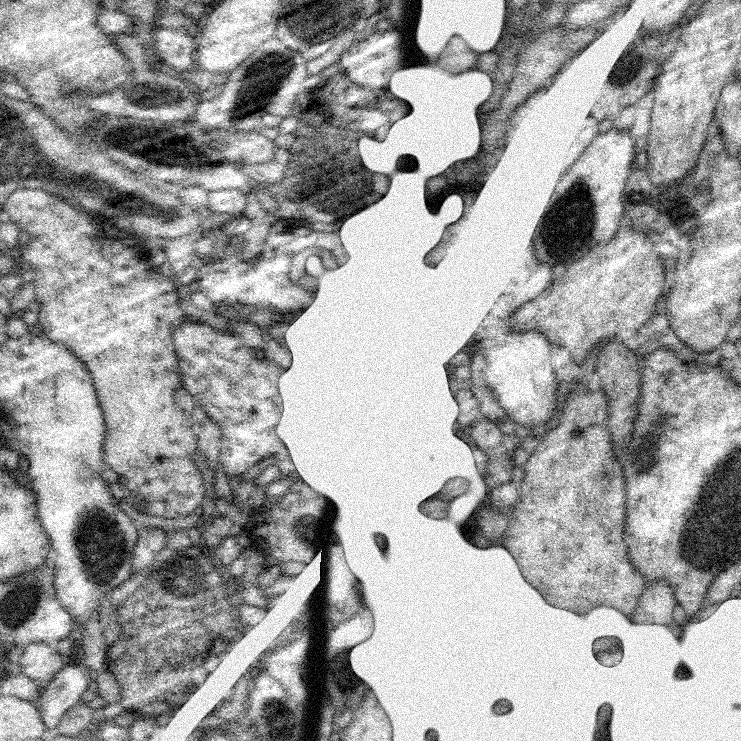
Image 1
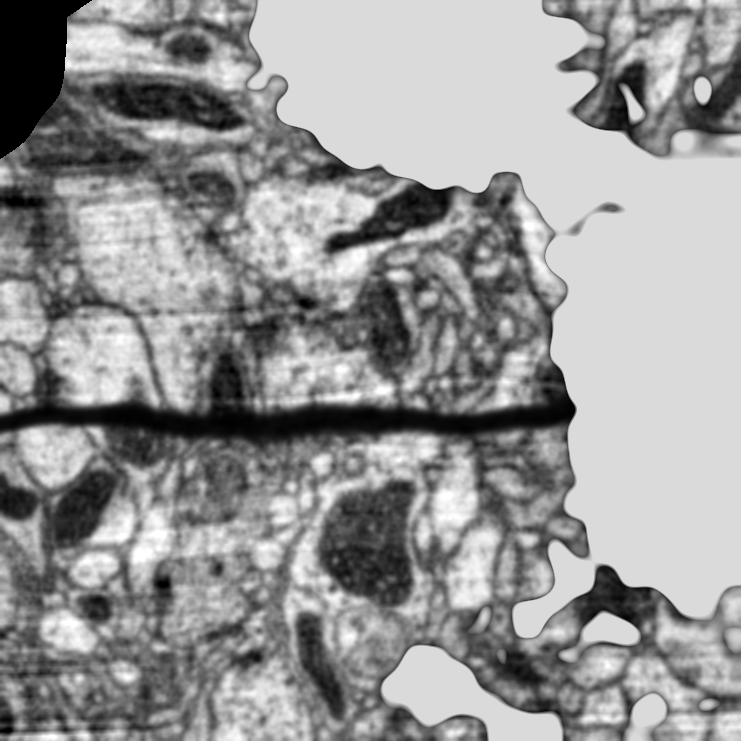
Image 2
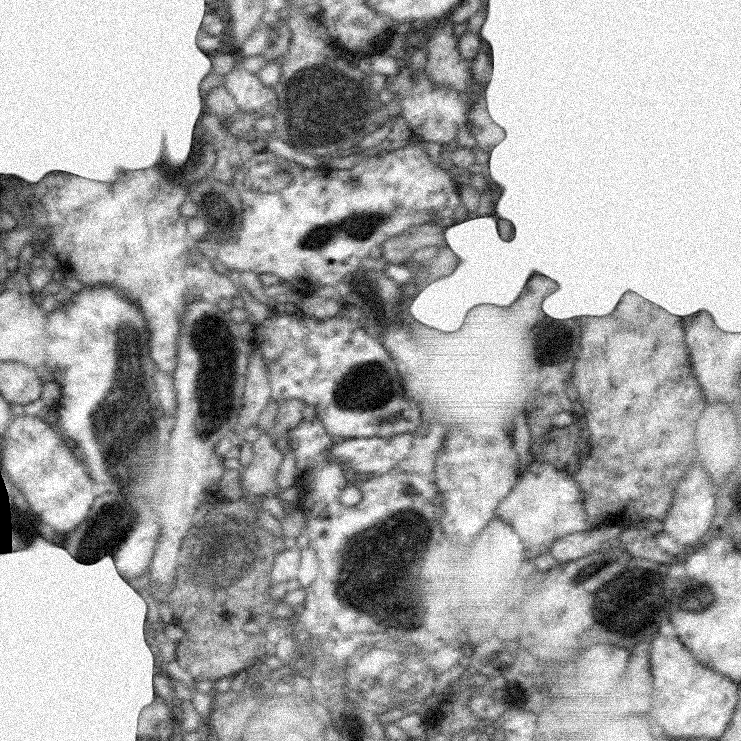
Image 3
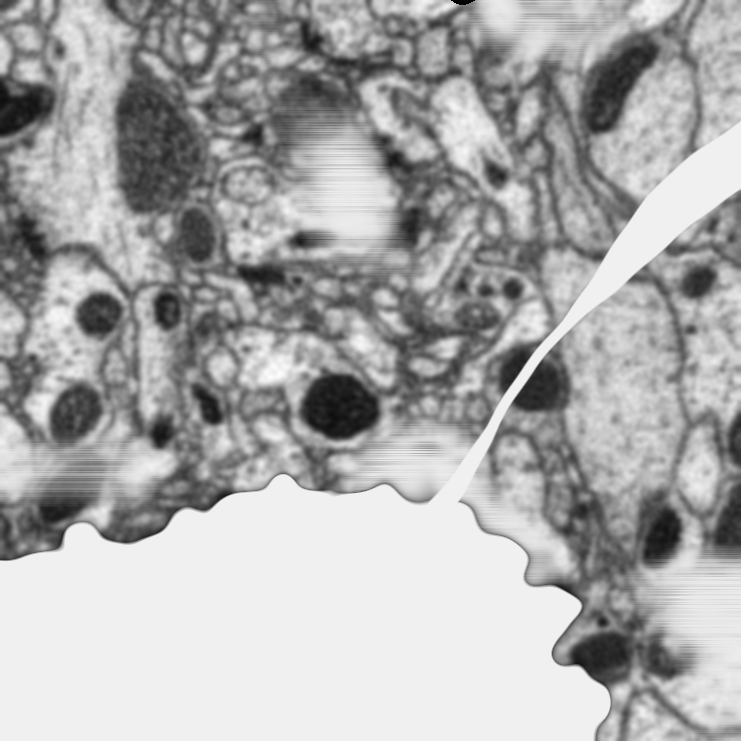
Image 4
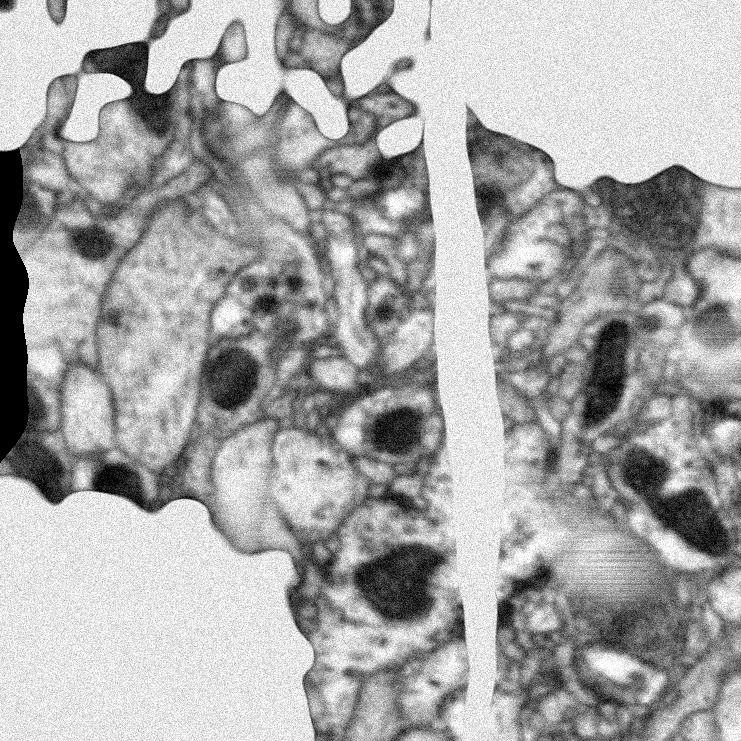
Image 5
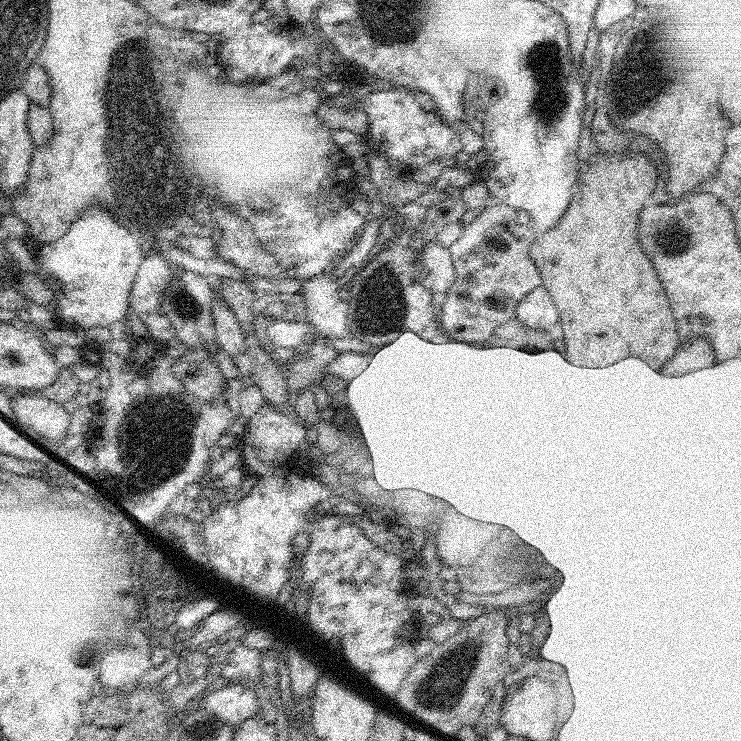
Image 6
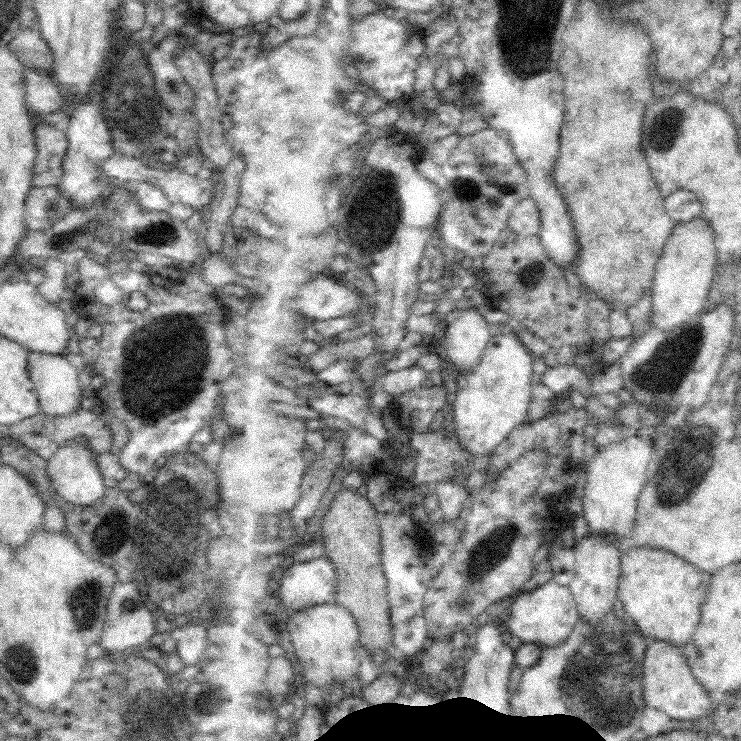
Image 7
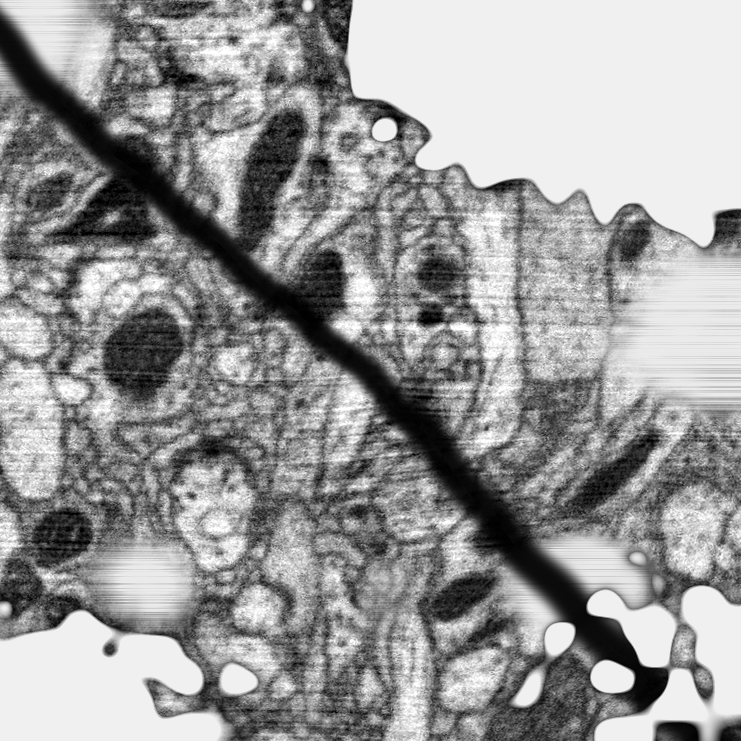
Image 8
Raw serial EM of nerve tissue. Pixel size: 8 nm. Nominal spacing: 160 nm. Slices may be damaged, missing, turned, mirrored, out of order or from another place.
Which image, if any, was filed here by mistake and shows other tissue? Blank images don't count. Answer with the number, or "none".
none

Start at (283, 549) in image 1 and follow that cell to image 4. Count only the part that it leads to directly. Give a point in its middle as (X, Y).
(346, 464)

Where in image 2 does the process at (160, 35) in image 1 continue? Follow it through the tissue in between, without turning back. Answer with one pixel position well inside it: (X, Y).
(215, 11)

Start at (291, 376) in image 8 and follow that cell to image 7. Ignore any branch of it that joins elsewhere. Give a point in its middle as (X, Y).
(323, 300)

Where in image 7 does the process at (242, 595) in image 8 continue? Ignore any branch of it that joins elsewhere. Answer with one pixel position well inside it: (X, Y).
(313, 582)

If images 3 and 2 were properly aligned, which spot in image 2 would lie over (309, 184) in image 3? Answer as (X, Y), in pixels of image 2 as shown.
(327, 181)

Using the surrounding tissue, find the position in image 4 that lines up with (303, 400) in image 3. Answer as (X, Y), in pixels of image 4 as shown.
(260, 408)

